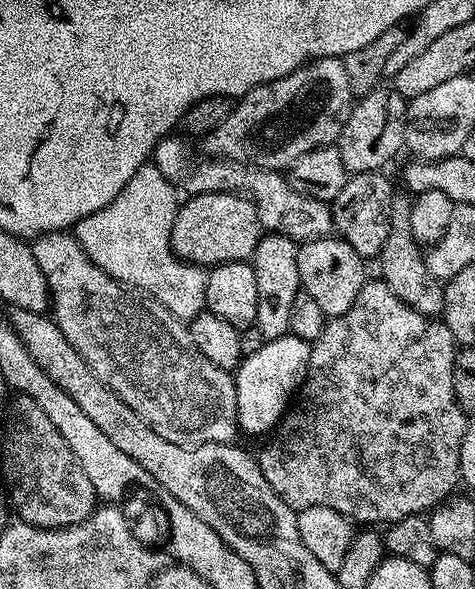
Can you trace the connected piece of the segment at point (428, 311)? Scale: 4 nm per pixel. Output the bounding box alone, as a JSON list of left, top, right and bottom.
[379,195,445,318]

